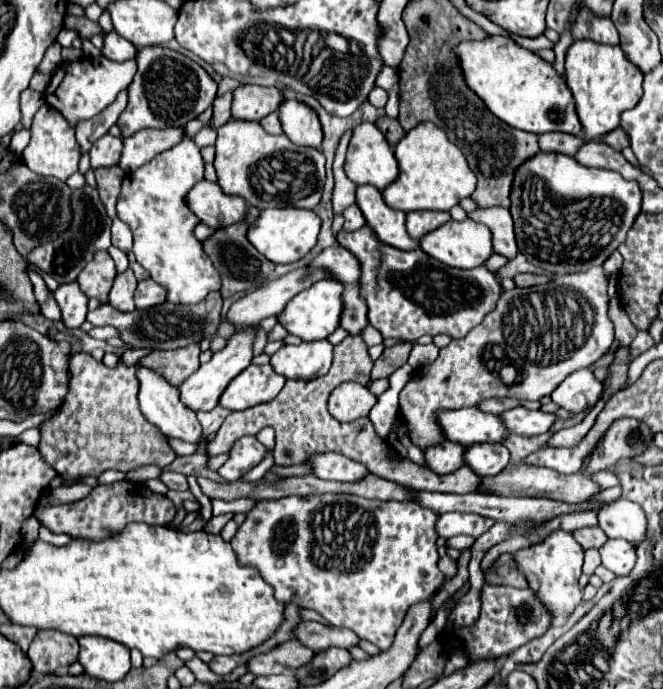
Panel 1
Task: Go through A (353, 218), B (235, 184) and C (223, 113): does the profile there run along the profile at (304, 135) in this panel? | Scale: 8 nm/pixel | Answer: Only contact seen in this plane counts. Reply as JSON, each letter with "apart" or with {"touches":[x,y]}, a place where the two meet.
{"A":"apart","B":{"touches":[298,144]},"C":"apart"}

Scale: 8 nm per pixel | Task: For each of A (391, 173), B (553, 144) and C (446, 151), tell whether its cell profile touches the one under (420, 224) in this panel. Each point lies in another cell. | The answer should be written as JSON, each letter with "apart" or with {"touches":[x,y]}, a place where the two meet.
{"A":"apart","B":"apart","C":{"touches":[428,210]}}

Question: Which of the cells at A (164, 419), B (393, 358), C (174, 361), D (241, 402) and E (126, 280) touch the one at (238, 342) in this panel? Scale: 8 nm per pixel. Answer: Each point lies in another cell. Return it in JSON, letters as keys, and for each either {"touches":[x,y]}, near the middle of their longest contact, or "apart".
{"A":{"touches":[183,402]},"B":"apart","C":{"touches":[189,375]},"D":{"touches":[225,389]},"E":"apart"}

